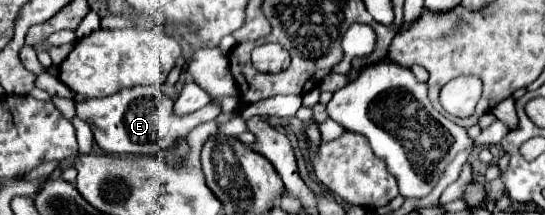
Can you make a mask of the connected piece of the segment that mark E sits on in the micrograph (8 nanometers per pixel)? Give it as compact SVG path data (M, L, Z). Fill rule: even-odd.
M130 87L106 99L86 99L76 103L76 115L92 127L98 147L108 155L160 155L168 151L174 141L186 137L198 123L216 119L220 113L222 107L214 99L200 111L178 117L172 111L172 99L156 87Z

